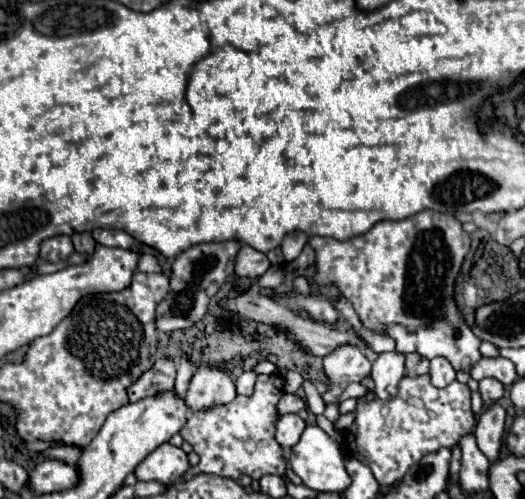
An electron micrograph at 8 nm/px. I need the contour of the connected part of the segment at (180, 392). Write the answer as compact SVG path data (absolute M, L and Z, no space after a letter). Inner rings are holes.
M182 355L180 363L178 363L178 375L176 375L176 389L174 389L176 397L184 399L184 395L188 393L188 383L190 383L192 375L194 375L192 373L192 363L190 363L190 359L186 355Z

